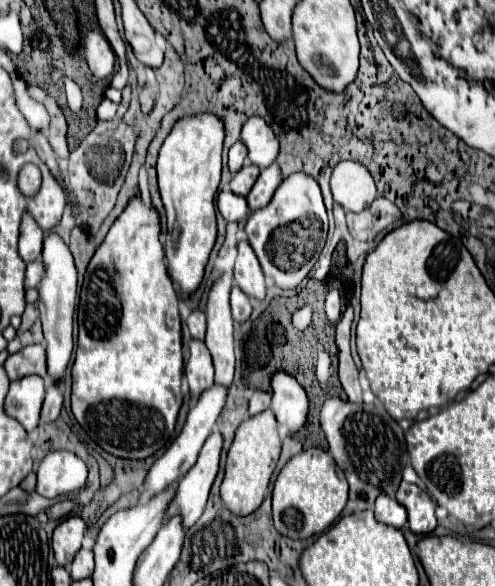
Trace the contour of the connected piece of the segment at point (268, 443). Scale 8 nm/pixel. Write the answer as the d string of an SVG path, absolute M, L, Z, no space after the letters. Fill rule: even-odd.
M266 409L266 411L246 419L244 425L240 425L240 429L236 431L234 443L228 451L226 475L224 475L224 481L220 487L222 503L232 513L250 515L262 505L272 471L276 469L276 463L280 457L280 449L282 449L282 439L278 435L278 423L276 423L272 409Z

